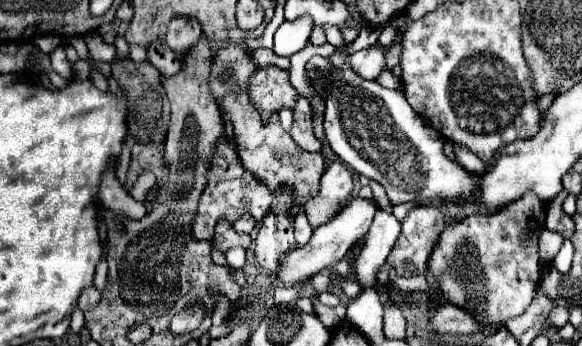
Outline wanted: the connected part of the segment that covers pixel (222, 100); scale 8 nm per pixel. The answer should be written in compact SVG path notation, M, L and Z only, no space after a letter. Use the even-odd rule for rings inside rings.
M226 45L216 51L212 75L210 75L210 89L212 95L226 119L226 123L234 129L236 149L242 159L242 165L262 183L266 183L272 191L276 191L282 183L292 185L296 189L296 205L302 207L308 199L316 197L318 183L324 173L324 157L322 153L308 153L286 133L278 121L278 115L274 113L270 117L270 123L264 125L260 121L260 113L254 109L248 97L248 79L254 73L256 65L252 63L250 55L240 45Z

